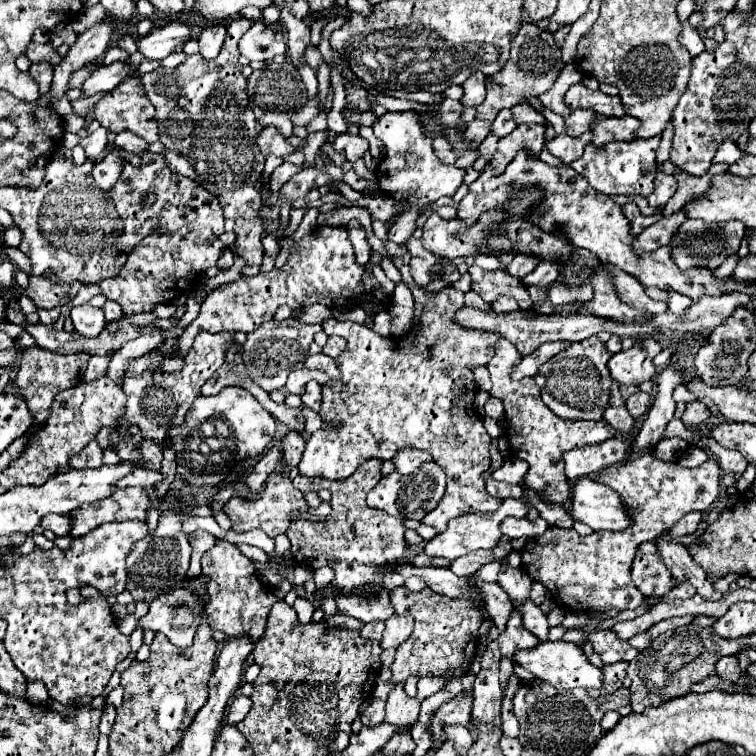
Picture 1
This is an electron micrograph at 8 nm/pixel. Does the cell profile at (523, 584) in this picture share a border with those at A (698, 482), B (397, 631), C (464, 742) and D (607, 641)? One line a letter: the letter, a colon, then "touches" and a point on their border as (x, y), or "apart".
A: touches (527, 573)
B: apart
C: apart
D: apart

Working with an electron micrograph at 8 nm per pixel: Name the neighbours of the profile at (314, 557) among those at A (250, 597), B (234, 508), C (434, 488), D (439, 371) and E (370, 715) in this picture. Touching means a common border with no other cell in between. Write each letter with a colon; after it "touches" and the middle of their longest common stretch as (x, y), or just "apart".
A: apart
B: touches (296, 487)
C: touches (379, 508)
D: touches (344, 477)
E: apart

